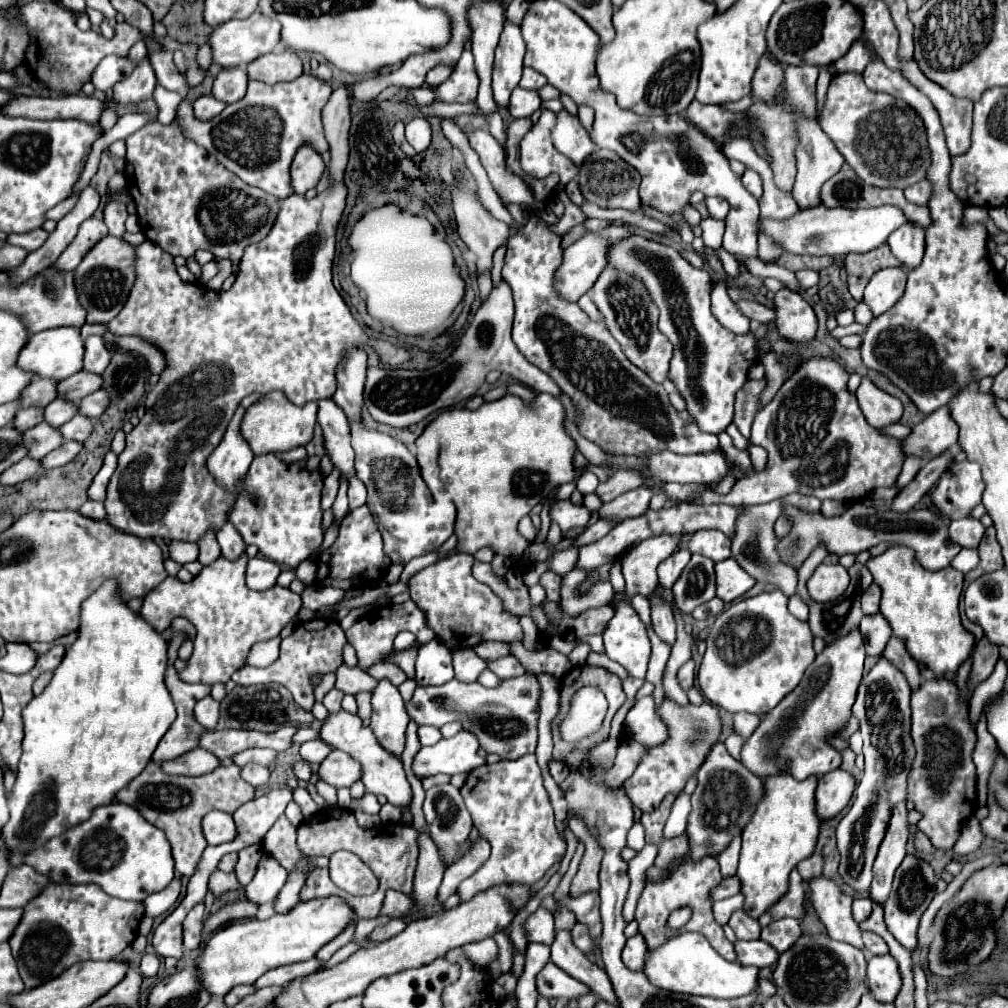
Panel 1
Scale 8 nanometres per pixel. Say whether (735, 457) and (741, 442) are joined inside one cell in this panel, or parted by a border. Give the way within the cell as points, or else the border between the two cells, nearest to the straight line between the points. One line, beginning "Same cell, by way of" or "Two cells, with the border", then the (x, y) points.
Two cells, with the border (725, 432), (729, 434), (729, 437), (731, 437), (732, 439), (733, 445), (737, 449), (748, 450)

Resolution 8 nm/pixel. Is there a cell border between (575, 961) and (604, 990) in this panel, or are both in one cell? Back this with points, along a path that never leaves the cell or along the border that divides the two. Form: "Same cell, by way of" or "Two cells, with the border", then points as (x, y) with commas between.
Same cell, by way of (585, 977)

